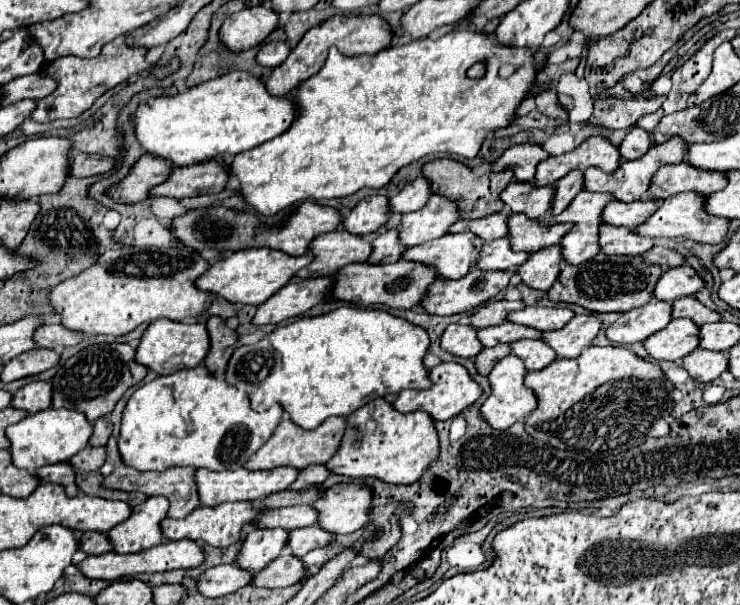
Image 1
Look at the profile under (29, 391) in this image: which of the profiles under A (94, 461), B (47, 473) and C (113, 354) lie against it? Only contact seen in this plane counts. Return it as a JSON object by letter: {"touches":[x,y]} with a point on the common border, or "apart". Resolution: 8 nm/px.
{"A":"apart","B":"apart","C":{"touches":[52,393]}}

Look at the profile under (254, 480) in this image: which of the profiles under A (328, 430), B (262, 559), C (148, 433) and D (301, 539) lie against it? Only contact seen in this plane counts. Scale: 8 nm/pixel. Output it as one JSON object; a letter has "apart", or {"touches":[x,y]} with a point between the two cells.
{"A":{"touches":[272,468]},"B":"apart","C":{"touches":[219,470]},"D":"apart"}

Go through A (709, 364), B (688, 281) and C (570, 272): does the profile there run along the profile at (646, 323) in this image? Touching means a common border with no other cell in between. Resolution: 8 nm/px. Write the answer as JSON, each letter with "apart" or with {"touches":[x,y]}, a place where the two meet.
{"A":"apart","B":{"touches":[662,300]},"C":{"touches":[639,306]}}

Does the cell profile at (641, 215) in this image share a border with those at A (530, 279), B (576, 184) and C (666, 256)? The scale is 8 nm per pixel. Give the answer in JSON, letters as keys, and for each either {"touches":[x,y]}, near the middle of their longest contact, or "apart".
{"A":"apart","B":"apart","C":"apart"}

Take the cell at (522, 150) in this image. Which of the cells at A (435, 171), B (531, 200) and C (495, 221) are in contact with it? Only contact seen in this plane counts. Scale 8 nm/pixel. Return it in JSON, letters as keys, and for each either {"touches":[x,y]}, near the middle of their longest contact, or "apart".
{"A":{"touches":[506,168]},"B":{"touches":[522,180]},"C":"apart"}

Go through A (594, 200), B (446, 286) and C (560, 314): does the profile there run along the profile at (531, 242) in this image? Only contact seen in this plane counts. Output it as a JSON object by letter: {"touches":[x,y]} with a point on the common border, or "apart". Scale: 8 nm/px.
{"A":{"touches":[559,222]},"B":"apart","C":"apart"}

